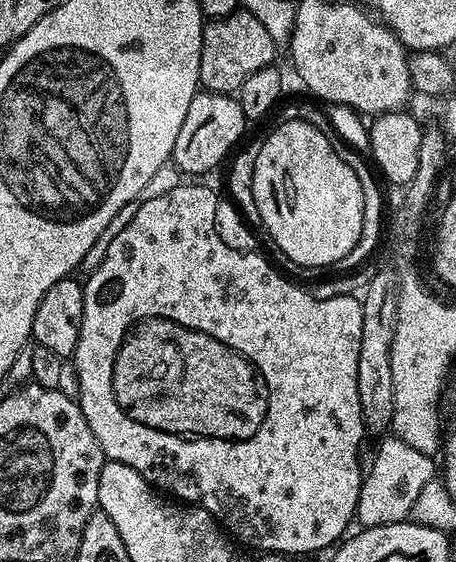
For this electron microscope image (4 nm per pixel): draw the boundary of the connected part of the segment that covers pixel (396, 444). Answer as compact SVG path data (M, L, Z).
M394 436L384 437L377 454L362 479L357 503L356 521L362 527L373 527L384 520L406 519L423 486L435 478L434 459Z

